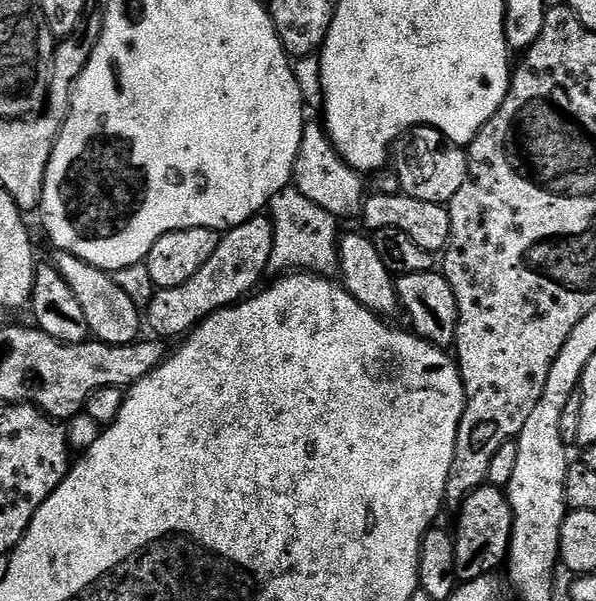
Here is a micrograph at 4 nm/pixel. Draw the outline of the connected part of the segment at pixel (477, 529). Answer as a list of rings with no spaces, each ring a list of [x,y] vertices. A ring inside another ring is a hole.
[[[483,484],[465,497],[456,513],[457,529],[453,533],[453,542],[458,582],[496,574],[497,568],[506,564],[513,534],[513,512],[506,490],[496,485]]]

